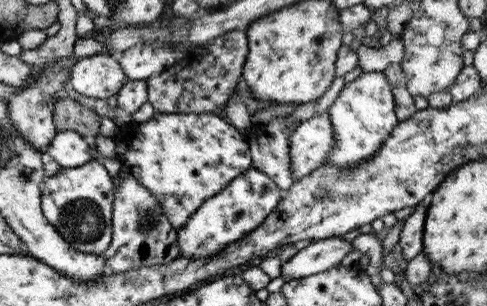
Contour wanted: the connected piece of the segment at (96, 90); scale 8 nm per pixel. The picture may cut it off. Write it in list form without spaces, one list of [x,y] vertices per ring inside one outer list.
[[[96,54],[78,59],[69,80],[78,94],[107,101],[122,89],[128,78],[116,57]]]

